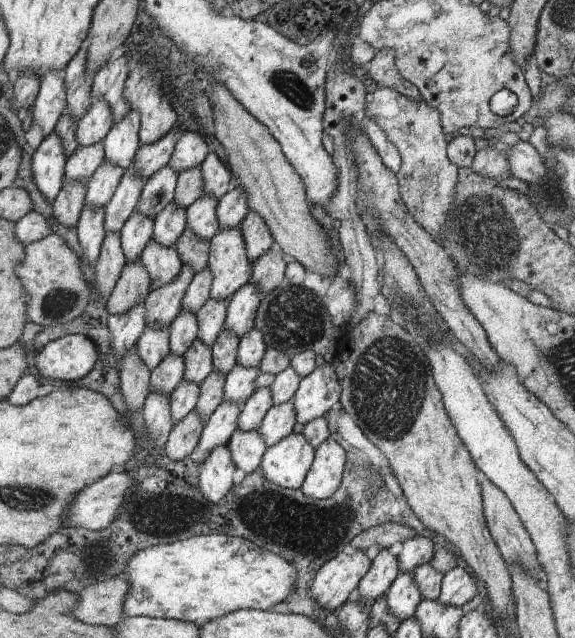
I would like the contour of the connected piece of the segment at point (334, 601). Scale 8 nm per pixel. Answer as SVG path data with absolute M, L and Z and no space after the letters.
M365 550L353 554L339 553L323 565L314 584L310 585L311 596L323 610L333 612L343 606L358 588L360 580L369 572L373 556Z

